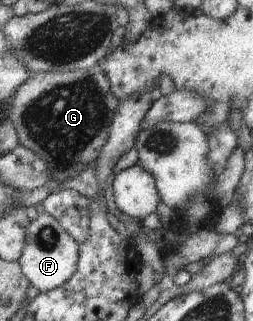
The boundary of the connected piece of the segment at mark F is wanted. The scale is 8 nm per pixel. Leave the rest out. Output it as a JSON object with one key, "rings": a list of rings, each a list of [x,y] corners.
{"rings":[[[40,210],[38,218],[31,221],[28,229],[26,229],[25,242],[26,245],[18,263],[21,265],[23,275],[42,294],[60,288],[74,275],[79,260],[79,245],[54,217]]]}

